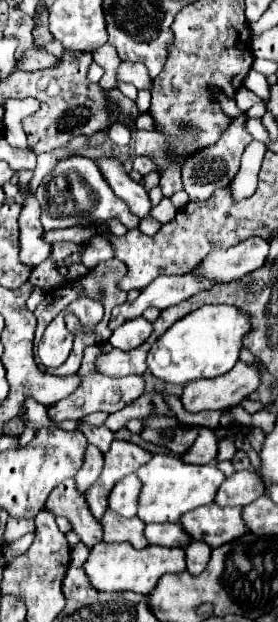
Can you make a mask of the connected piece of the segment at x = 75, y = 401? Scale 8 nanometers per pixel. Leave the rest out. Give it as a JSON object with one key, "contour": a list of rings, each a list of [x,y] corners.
{"contour":[[[87,346],[84,353],[81,368],[77,372],[77,376],[81,378],[81,384],[77,386],[77,392],[73,392],[73,396],[67,396],[65,400],[59,400],[57,404],[49,406],[49,418],[55,420],[55,422],[81,420],[83,416],[93,414],[93,412],[111,414],[111,412],[117,412],[117,410],[129,406],[131,402],[135,402],[145,392],[145,378],[143,376],[125,376],[125,378],[101,376],[101,372],[97,372],[97,366],[95,365],[95,361],[102,353],[99,346]]]}

